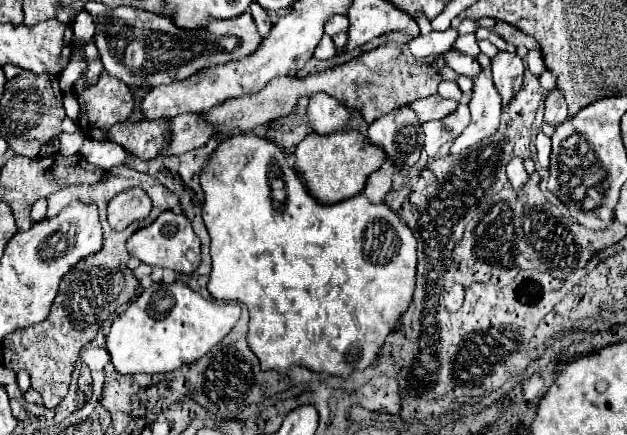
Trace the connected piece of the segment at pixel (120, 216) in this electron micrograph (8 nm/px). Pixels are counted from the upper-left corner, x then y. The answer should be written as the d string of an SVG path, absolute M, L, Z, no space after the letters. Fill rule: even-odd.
M130 188L112 198L108 204L108 222L110 226L120 232L136 220L148 218L152 210L152 202L142 188Z

